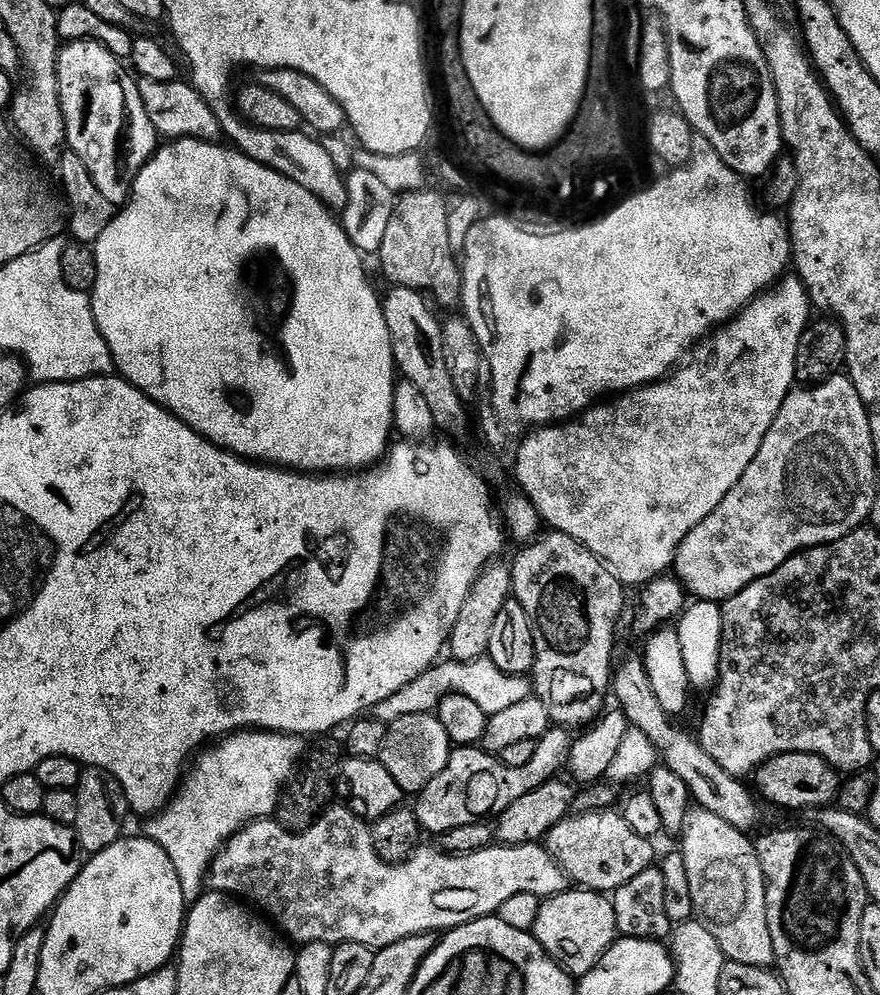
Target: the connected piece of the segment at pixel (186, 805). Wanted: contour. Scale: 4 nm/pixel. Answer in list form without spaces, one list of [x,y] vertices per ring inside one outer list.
[[[241,730],[223,737],[219,743],[212,746],[217,746],[217,748],[209,747],[195,757],[196,765],[192,769],[190,769],[191,767],[187,769],[186,775],[181,779],[172,799],[147,821],[149,824],[148,832],[146,832],[147,839],[162,846],[162,850],[166,850],[166,858],[170,858],[170,862],[178,874],[178,882],[182,884],[185,901],[194,901],[202,895],[212,859],[220,853],[226,841],[235,832],[252,824],[255,820],[263,820],[275,813],[276,805],[280,802],[281,792],[284,791],[288,781],[292,779],[305,755],[306,744],[305,748],[304,744],[305,741],[301,737],[290,736],[286,732]]]

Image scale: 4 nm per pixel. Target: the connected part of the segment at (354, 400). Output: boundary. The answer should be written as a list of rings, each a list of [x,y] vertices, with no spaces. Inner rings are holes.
[[[173,140],[165,143],[165,145],[165,148],[163,145],[156,155],[148,161],[148,165],[138,173],[132,184],[132,195],[128,203],[113,215],[112,221],[106,226],[106,230],[102,230],[102,234],[96,239],[94,245],[96,284],[90,293],[94,322],[98,326],[102,338],[106,338],[106,346],[110,346],[115,371],[129,384],[133,384],[139,392],[145,392],[153,402],[160,404],[168,412],[173,412],[186,426],[193,428],[200,436],[205,436],[211,444],[217,444],[220,448],[233,452],[235,456],[243,456],[246,460],[263,462],[269,466],[279,466],[285,470],[295,470],[305,474],[344,474],[349,470],[367,470],[377,462],[383,461],[390,448],[388,431],[391,433],[394,428],[392,422],[394,361],[392,359],[392,347],[390,346],[390,330],[386,330],[386,318],[384,317],[381,297],[379,295],[376,297],[376,292],[372,289],[367,274],[364,273],[365,257],[350,242],[344,224],[332,217],[335,215],[330,211],[328,205],[321,203],[316,196],[310,194],[302,186],[298,186],[298,182],[254,162],[252,156],[236,151],[235,147],[223,148],[223,143],[211,140]]]

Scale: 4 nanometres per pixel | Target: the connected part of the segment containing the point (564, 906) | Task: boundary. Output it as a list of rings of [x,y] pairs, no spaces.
[[[569,890],[549,896],[538,910],[534,935],[549,956],[573,978],[585,976],[618,938],[614,906],[607,895],[587,890]]]

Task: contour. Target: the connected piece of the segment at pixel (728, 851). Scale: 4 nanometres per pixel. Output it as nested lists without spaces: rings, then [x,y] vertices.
[[[702,807],[689,811],[682,839],[694,913],[707,926],[708,935],[718,938],[725,961],[772,968],[776,955],[766,918],[766,882],[755,843],[745,833],[734,830],[730,822],[722,822],[718,814]]]

